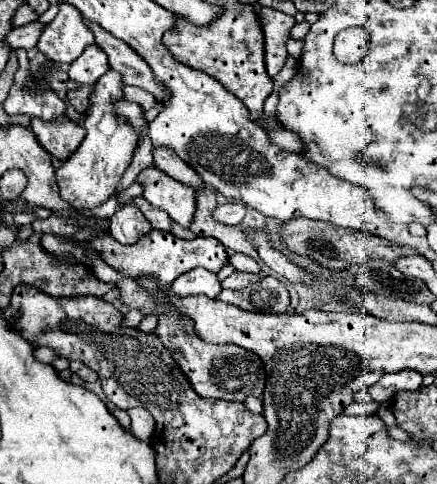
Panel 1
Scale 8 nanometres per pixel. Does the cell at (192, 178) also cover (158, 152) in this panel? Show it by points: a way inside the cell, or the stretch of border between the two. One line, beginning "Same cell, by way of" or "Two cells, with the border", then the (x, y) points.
Same cell, by way of (168, 157)

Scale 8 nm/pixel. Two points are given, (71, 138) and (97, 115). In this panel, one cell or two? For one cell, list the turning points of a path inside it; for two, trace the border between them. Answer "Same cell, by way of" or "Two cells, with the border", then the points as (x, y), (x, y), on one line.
Two cells, with the border (62, 162), (67, 161), (77, 151), (85, 138), (86, 131), (81, 123)

